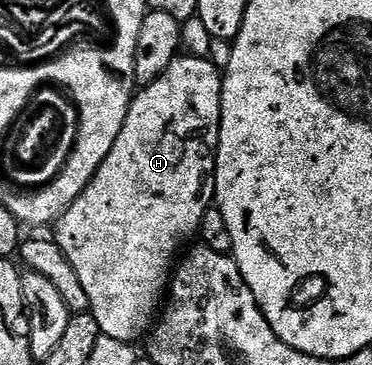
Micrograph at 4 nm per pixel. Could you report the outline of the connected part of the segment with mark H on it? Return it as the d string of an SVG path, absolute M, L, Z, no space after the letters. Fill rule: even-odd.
M179 56L164 68L164 72L152 84L141 87L130 102L128 116L124 120L124 128L120 128L120 136L116 136L116 144L112 144L112 152L100 164L100 168L92 176L92 180L76 196L72 205L60 215L56 223L58 235L56 241L69 264L76 270L80 282L84 286L90 301L89 313L93 314L96 324L100 324L103 335L112 340L137 343L147 337L148 331L156 321L156 315L168 294L168 287L172 281L172 271L179 257L178 249L197 235L204 220L205 213L210 210L215 201L214 196L214 157L218 154L218 137L220 136L220 120L222 119L222 80L223 75L213 66L210 58L192 58Z

